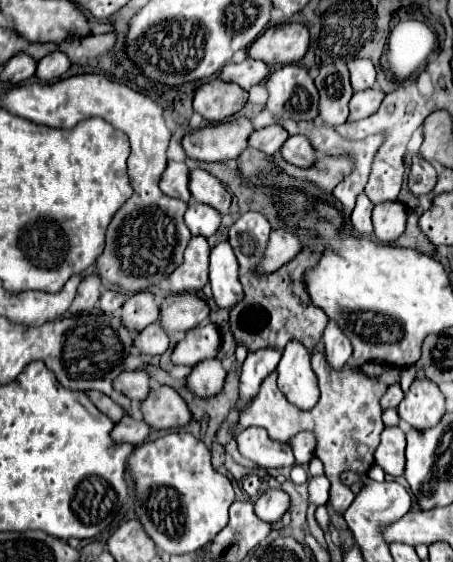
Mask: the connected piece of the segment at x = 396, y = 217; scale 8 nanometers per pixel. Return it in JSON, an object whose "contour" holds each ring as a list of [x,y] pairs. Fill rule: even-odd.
{"contour":[[[399,201],[379,203],[373,209],[373,227],[375,237],[383,243],[393,243],[405,231],[407,207]]]}

